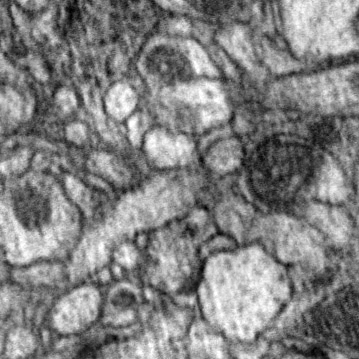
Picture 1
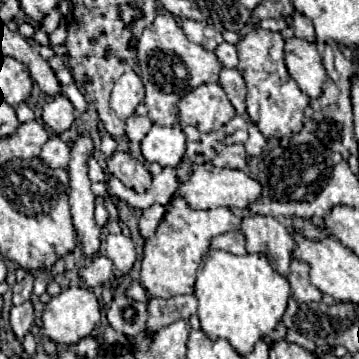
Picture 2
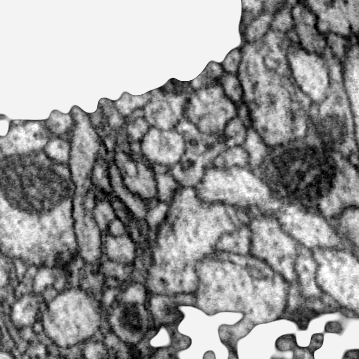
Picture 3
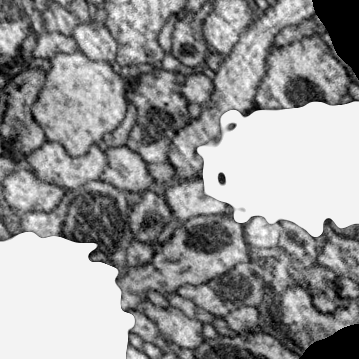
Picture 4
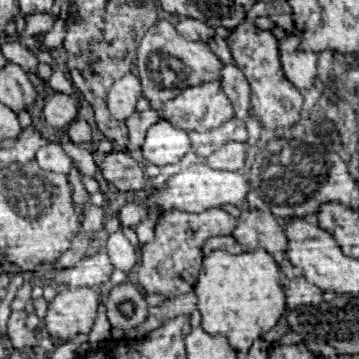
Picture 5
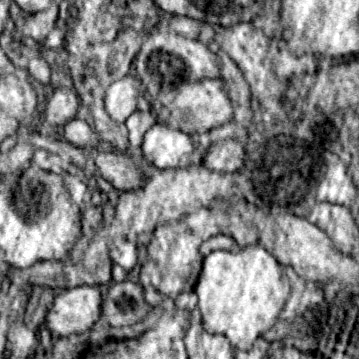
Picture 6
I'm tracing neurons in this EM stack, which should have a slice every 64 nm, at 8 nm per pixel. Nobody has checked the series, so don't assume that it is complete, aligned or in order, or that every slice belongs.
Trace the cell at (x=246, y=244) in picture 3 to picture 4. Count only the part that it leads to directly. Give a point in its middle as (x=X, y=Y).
(x=117, y=137)

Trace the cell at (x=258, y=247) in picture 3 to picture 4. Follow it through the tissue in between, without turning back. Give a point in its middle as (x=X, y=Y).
(x=126, y=170)

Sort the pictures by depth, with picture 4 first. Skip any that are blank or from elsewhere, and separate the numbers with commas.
4, 1, 6, 5, 2, 3

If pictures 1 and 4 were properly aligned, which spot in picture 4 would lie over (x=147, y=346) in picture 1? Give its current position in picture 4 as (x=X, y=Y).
(x=148, y=13)

